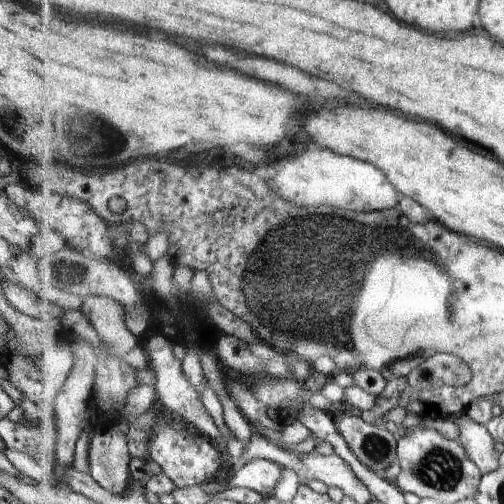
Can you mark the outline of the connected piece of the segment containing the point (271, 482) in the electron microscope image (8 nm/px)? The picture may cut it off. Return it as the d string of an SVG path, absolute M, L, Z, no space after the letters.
M255 459L231 473L228 486L229 488L236 486L250 488L263 497L269 497L275 492L279 480L281 480L279 463L269 462L269 459Z

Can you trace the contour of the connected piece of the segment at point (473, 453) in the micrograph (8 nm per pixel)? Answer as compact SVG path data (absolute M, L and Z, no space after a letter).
M465 413L455 420L455 424L460 431L458 440L464 444L469 458L480 466L483 474L500 466L500 453L495 448L496 440L484 423L475 422Z

